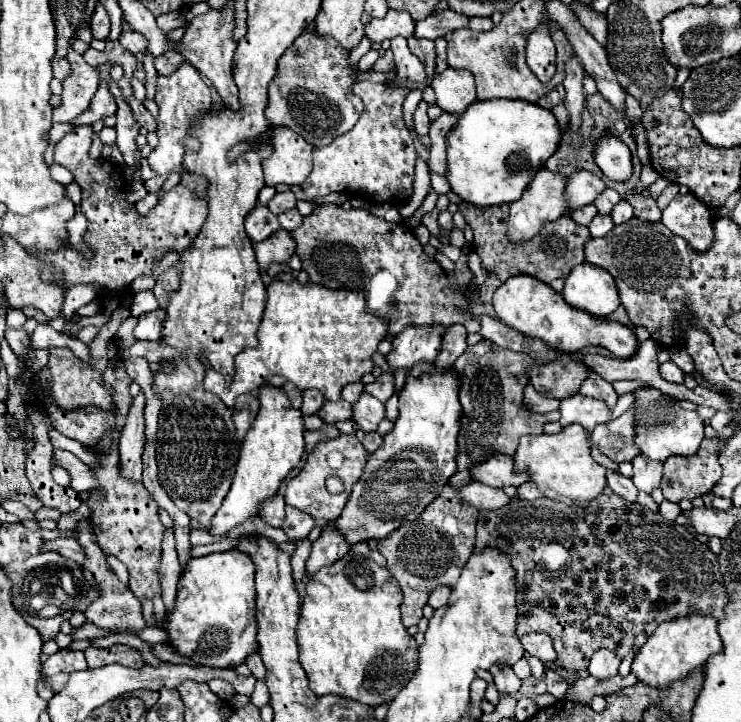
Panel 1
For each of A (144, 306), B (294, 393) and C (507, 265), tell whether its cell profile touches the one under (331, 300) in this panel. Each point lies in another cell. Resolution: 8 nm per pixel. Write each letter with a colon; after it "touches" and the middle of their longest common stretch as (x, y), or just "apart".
A: apart
B: touches (295, 385)
C: apart

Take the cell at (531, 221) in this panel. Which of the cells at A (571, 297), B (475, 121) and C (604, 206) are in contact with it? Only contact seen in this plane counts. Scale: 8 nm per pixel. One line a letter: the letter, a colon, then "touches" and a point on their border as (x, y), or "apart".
A: apart
B: touches (527, 185)
C: apart

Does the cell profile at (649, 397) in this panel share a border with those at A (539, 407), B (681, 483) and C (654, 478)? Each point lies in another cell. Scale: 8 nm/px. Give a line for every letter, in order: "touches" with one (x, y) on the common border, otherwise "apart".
A: apart
B: touches (684, 455)
C: touches (651, 459)

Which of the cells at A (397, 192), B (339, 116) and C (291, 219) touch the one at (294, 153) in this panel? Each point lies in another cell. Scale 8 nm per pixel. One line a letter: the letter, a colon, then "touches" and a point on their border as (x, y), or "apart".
A: touches (309, 172)
B: touches (296, 133)
C: apart

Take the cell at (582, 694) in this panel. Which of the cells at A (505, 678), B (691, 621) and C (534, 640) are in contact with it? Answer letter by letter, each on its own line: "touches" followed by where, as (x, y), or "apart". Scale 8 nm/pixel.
A: apart
B: touches (635, 676)
C: apart

